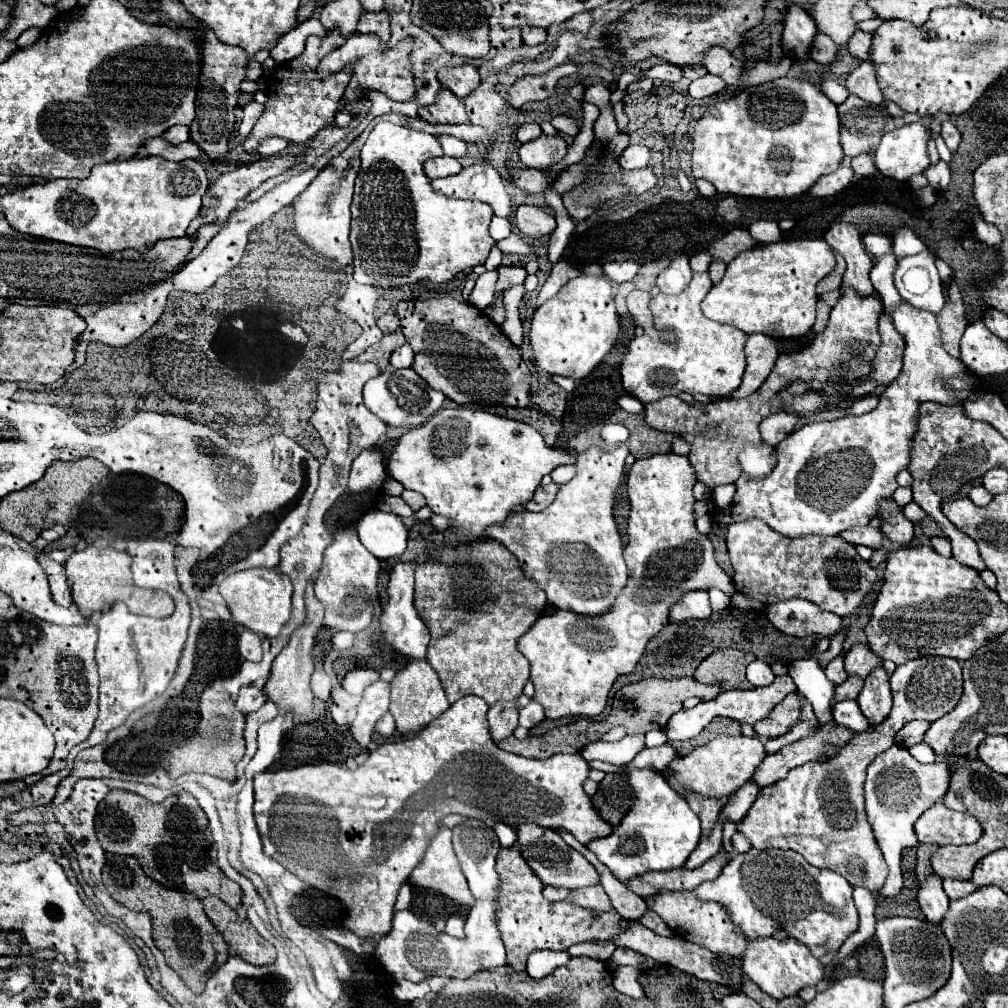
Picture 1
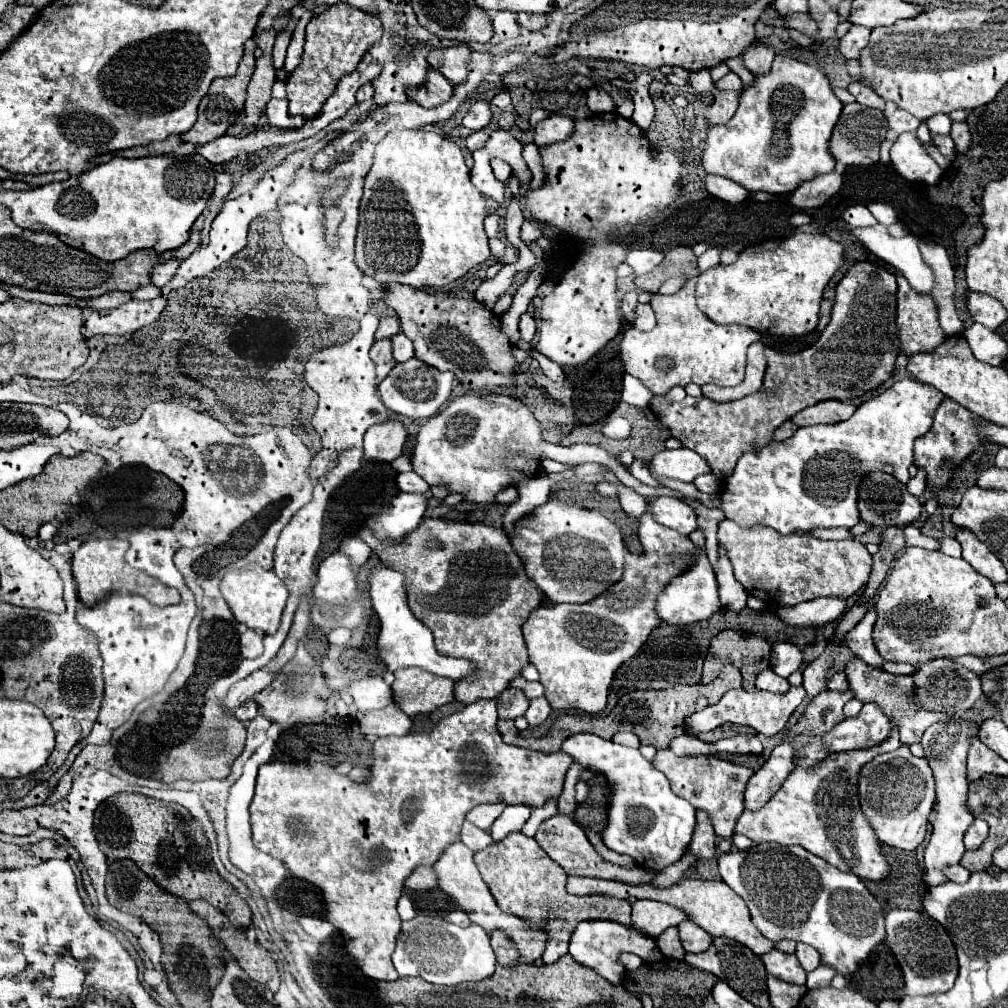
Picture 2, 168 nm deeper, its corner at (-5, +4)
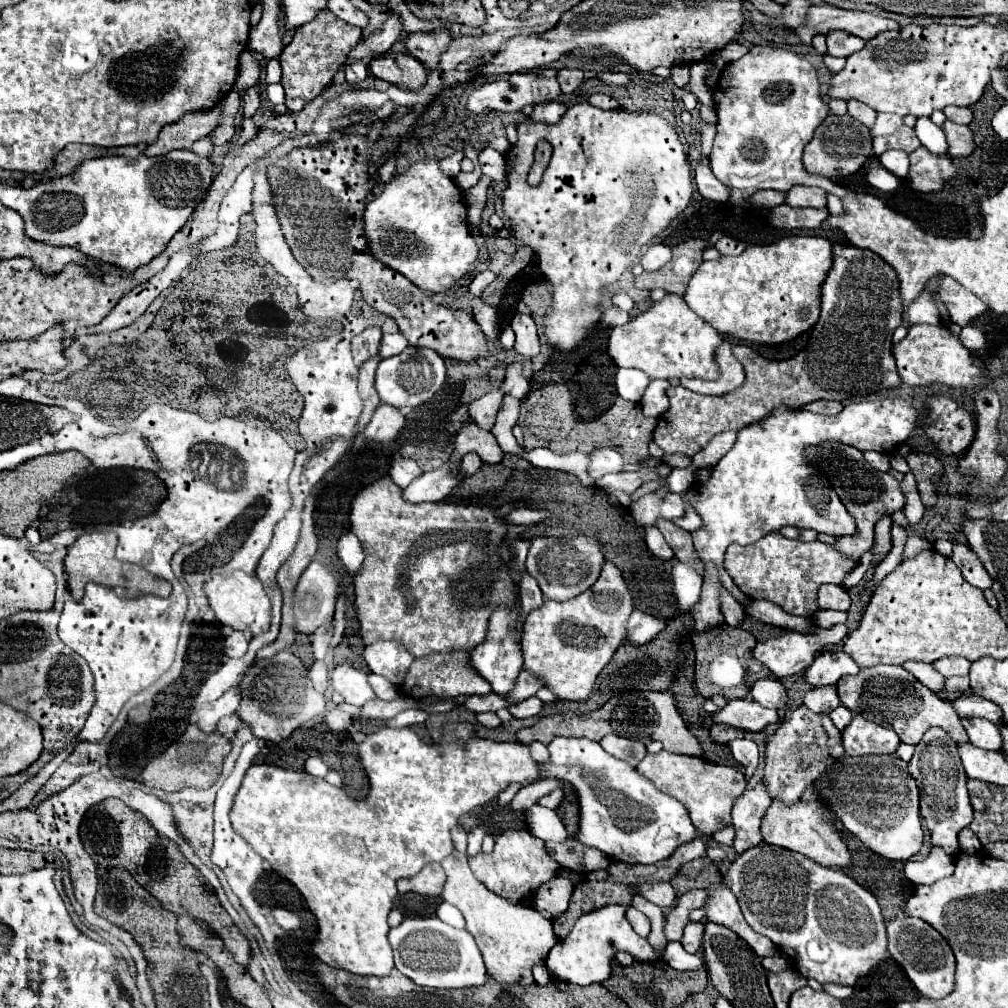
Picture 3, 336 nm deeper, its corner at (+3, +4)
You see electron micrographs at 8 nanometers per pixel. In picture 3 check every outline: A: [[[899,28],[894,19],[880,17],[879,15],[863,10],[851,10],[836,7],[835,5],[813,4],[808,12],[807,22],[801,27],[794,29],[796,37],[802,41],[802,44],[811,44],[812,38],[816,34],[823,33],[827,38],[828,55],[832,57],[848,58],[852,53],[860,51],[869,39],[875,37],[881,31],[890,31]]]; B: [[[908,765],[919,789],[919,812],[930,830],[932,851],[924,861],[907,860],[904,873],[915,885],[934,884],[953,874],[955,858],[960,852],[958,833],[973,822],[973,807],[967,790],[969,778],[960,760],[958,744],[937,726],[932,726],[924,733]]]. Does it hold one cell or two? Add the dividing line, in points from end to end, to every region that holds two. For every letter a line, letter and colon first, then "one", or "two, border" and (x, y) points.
A: two, border (825, 34), (828, 31), (840, 29), (856, 34), (866, 40)
B: two, border (932, 848), (941, 848), (954, 858)

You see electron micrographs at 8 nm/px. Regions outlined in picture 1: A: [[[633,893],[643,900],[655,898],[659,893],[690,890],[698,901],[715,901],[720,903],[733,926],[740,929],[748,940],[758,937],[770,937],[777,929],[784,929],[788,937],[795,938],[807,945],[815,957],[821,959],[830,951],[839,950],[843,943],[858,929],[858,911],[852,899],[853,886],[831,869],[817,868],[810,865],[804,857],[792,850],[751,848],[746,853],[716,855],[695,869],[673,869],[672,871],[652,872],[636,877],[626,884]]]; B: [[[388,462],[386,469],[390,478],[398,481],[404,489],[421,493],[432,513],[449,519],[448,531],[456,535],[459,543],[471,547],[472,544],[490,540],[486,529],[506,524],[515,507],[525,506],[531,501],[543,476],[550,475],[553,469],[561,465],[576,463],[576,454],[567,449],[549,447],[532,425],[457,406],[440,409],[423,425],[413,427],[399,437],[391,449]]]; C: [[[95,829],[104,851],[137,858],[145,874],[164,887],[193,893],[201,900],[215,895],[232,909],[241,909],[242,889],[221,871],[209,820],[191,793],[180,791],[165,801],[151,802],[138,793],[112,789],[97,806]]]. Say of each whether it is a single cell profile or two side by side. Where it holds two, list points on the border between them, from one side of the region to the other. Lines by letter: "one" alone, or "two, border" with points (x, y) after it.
A: two, border (730, 857), (715, 878), (705, 880), (690, 890)
B: one
C: one

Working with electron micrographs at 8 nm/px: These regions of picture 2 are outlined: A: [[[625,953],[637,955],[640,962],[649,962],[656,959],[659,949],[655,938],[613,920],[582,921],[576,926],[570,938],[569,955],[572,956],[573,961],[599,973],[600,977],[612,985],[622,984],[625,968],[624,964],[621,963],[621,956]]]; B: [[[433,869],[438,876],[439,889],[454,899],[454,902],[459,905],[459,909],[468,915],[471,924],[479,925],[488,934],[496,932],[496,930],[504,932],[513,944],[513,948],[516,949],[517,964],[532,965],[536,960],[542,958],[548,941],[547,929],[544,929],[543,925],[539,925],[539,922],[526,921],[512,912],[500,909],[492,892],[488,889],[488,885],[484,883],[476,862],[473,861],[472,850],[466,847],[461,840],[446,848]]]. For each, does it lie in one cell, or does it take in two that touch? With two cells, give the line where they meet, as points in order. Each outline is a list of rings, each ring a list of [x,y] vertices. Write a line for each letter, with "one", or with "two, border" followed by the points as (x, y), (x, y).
A: one
B: one

